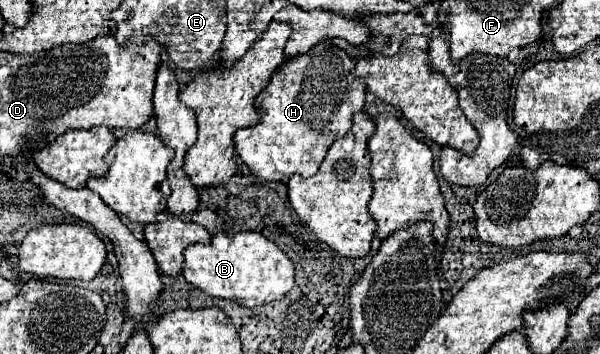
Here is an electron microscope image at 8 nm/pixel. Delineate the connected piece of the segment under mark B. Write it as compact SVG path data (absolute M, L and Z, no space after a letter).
M239 231L235 235L219 233L209 245L189 245L185 251L183 277L211 297L223 297L243 307L257 307L277 301L293 287L295 267L291 259L257 231Z

